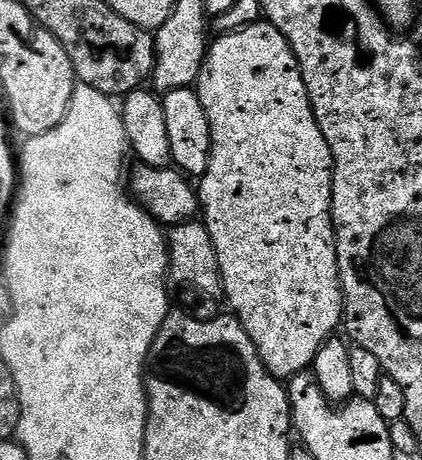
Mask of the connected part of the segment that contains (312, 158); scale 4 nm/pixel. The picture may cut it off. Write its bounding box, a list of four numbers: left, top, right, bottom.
[195,22,343,378]

